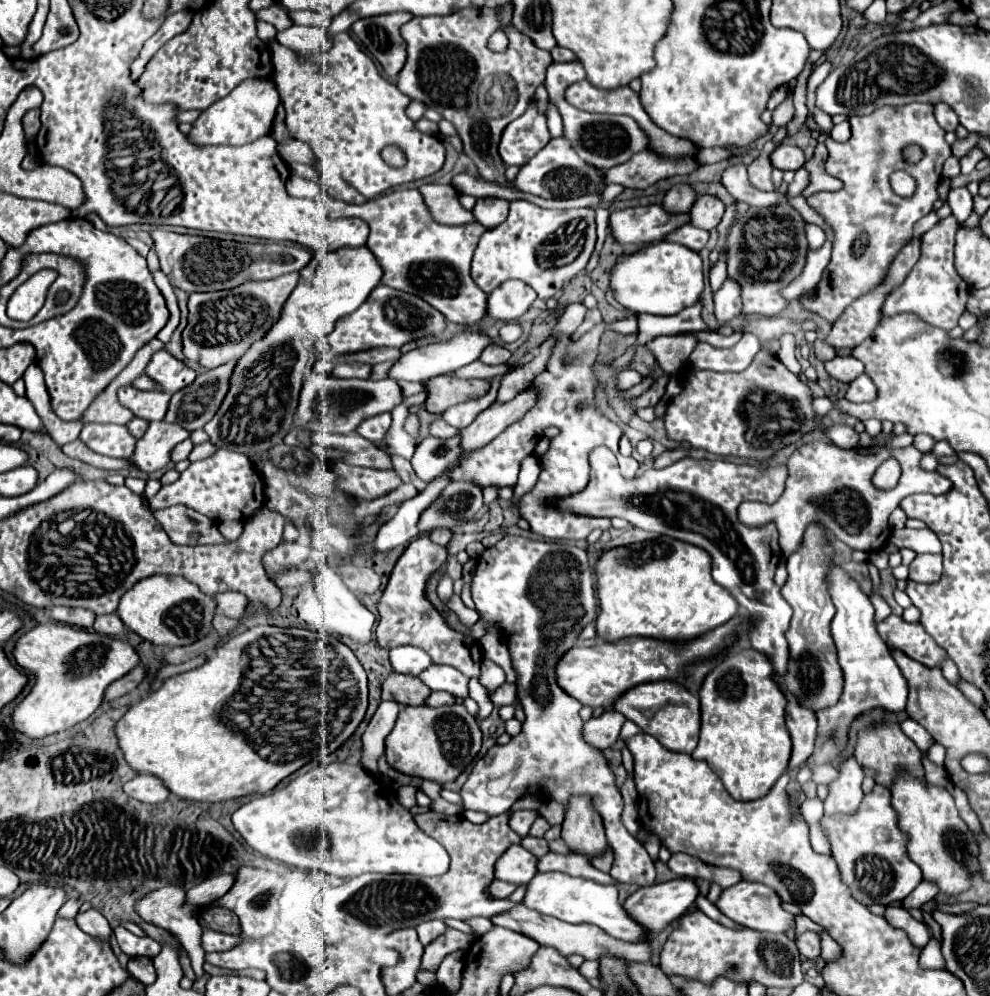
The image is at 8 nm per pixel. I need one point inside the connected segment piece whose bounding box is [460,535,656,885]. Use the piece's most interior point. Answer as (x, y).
(541, 601)

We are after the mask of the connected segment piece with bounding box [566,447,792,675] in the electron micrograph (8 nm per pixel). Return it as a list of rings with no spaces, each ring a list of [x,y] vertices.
[[[594,447],[590,459],[590,483],[586,491],[566,499],[570,511],[594,517],[622,517],[634,527],[674,537],[684,543],[702,547],[712,557],[712,577],[718,585],[730,591],[744,613],[750,615],[750,645],[766,653],[776,667],[776,673],[786,673],[786,629],[792,609],[782,601],[780,587],[772,581],[782,559],[778,545],[776,523],[760,529],[746,527],[738,521],[736,509],[742,501],[776,503],[784,491],[786,467],[756,469],[752,465],[736,465],[724,459],[680,459],[664,469],[648,469],[642,477],[624,479],[618,475],[616,455],[608,447]]]

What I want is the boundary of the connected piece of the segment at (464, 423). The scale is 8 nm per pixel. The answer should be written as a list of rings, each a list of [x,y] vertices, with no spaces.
[[[496,375],[492,379],[492,387],[490,391],[480,397],[480,399],[472,399],[472,401],[466,401],[466,403],[458,403],[458,405],[452,405],[450,409],[446,409],[442,413],[442,417],[456,429],[464,429],[468,427],[472,421],[474,421],[474,415],[478,415],[478,411],[484,411],[490,403],[496,401],[496,393],[498,393],[498,387],[500,387],[500,379],[502,375]]]

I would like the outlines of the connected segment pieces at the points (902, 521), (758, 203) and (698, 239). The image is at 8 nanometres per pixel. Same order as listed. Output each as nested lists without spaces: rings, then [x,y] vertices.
[[[897,507],[889,517],[889,525],[893,529],[901,529],[905,527],[907,519],[905,512],[900,507]]]
[[[736,163],[736,165],[728,165],[722,173],[722,185],[728,189],[728,193],[734,199],[742,199],[744,203],[748,203],[750,207],[758,207],[758,209],[766,209],[766,207],[776,207],[780,205],[780,195],[778,191],[770,191],[770,193],[762,193],[758,189],[754,189],[748,181],[746,175],[746,165],[744,163]]]
[[[686,225],[686,227],[680,227],[678,231],[670,233],[670,235],[666,237],[666,241],[682,243],[682,245],[690,247],[692,251],[700,251],[700,249],[704,249],[704,245],[708,243],[708,237],[710,237],[708,231],[698,229],[698,227],[694,227],[694,225]]]

